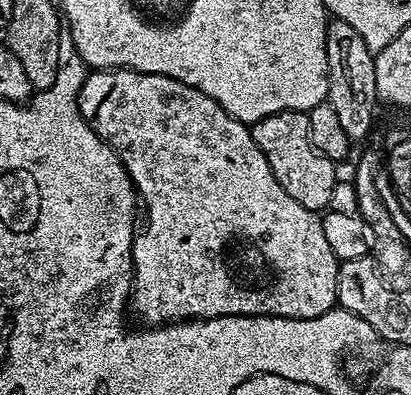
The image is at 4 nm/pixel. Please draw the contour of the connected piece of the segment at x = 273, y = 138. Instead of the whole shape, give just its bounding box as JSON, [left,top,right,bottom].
[251,111,338,213]

